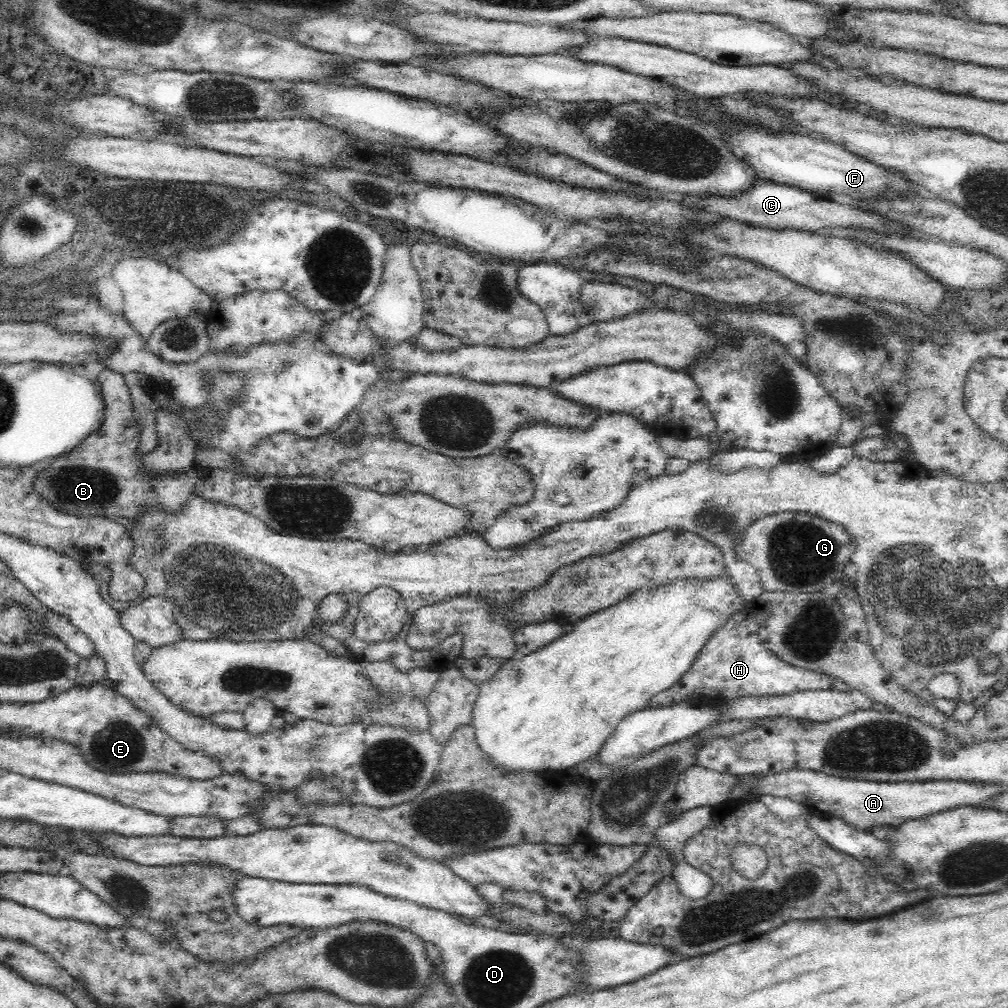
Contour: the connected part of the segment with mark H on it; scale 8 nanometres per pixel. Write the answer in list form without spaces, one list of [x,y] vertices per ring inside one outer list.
[[[750,603],[739,612],[732,614],[700,648],[692,666],[680,678],[662,692],[655,694],[649,708],[665,707],[681,702],[694,702],[702,696],[714,696],[714,692],[724,698],[771,697],[789,695],[795,692],[835,690],[853,691],[843,679],[830,676],[828,673],[816,673],[806,668],[792,666],[780,660],[760,642],[758,621],[752,613]]]

